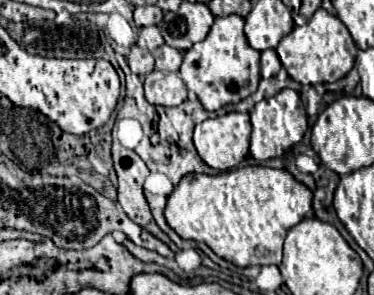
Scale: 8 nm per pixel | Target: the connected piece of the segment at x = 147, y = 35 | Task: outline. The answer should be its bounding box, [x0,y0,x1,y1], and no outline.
[138,25,164,52]

